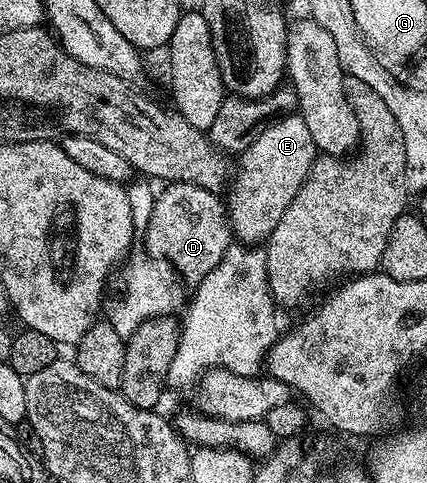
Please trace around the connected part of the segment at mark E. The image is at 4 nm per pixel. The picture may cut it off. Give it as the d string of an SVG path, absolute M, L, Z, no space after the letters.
M300 113L287 116L271 124L239 156L235 173L227 187L227 213L229 224L236 241L242 244L261 244L273 235L275 224L285 218L285 209L295 192L303 188L307 172L311 172L313 162L319 157L311 131L301 119Z

